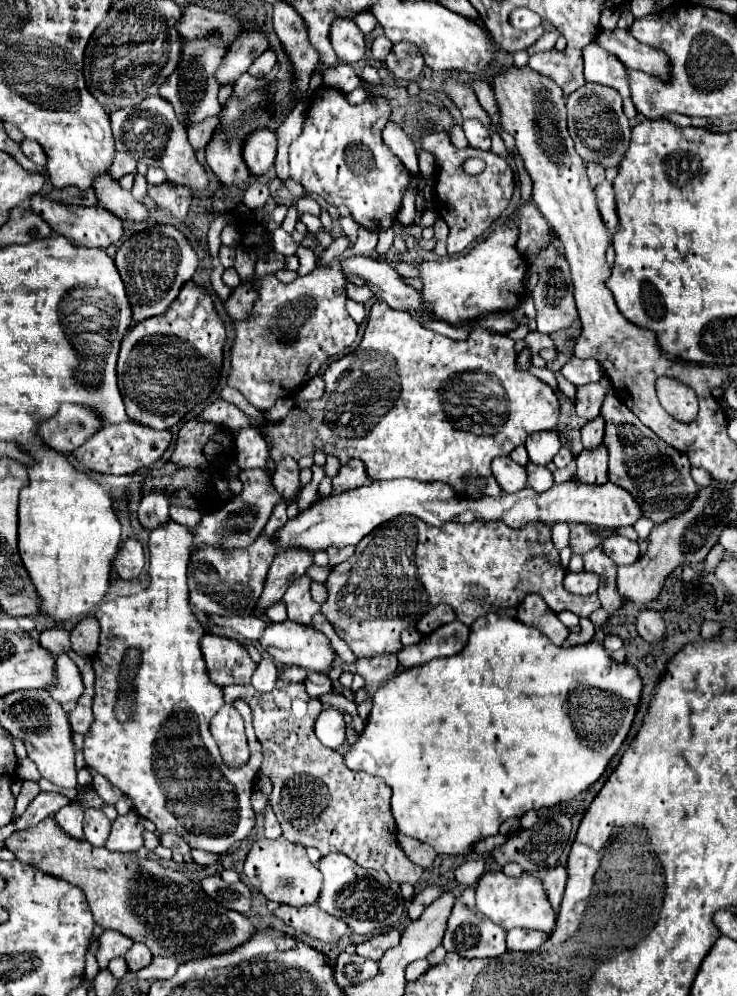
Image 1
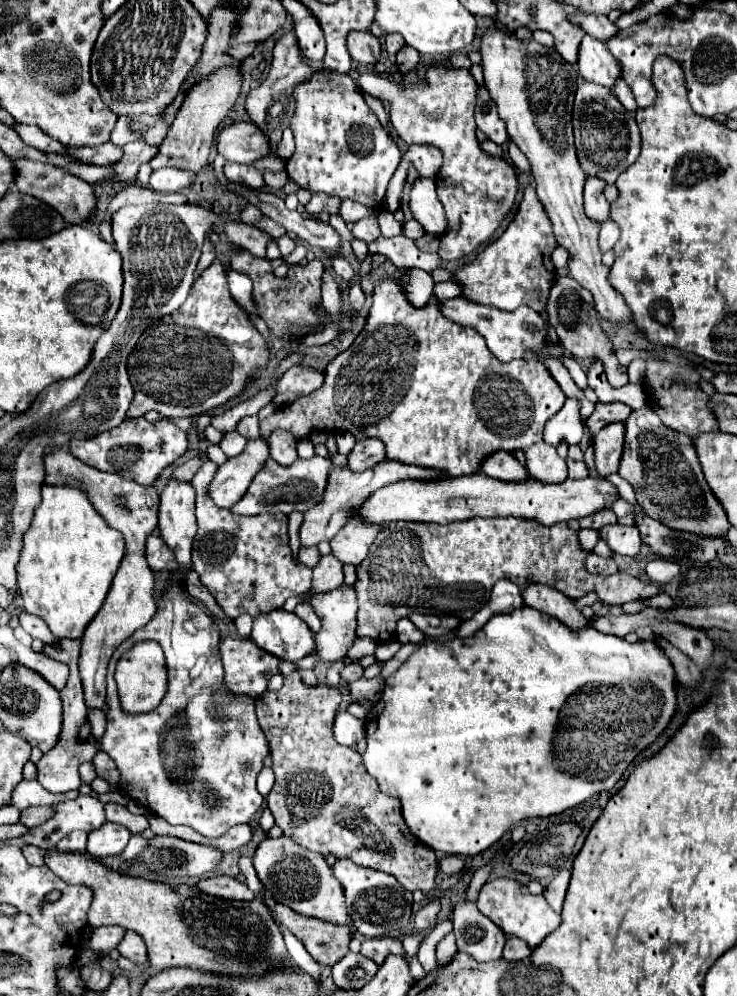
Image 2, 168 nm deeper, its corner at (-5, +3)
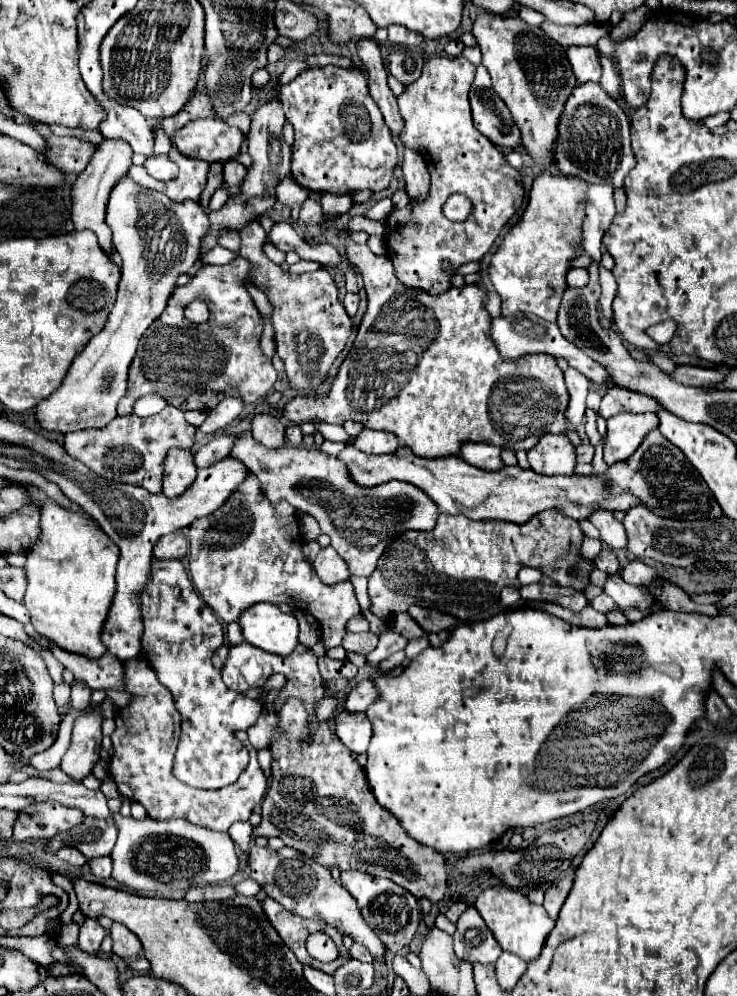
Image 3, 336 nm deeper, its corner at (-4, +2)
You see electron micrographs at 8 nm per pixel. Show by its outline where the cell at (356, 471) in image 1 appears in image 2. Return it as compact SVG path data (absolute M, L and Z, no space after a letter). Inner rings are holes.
M363 439L363 441L357 441L357 445L349 455L349 469L361 473L379 465L381 461L385 461L383 443L379 443L379 439Z

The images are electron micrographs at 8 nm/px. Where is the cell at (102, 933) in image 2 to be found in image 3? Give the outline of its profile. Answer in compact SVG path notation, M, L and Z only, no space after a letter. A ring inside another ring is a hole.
M86 918L86 920L80 924L78 946L80 946L84 952L88 952L88 954L96 954L104 936L106 936L106 930L104 930L94 918Z

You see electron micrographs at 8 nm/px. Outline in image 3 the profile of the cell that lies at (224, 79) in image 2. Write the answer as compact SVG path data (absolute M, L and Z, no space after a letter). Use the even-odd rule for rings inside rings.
M172 150L168 156L170 156L170 160L174 160L180 166L180 174L178 174L178 178L174 178L170 182L156 184L156 190L164 192L170 200L176 200L176 202L186 202L186 200L200 202L200 194L206 186L208 164L200 162L200 160L184 158L176 150Z

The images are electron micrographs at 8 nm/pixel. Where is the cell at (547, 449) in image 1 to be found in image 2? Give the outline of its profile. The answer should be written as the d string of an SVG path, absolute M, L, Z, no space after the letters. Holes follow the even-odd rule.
M567 399L559 415L551 417L551 421L545 425L543 441L553 447L559 447L563 441L567 445L577 445L581 441L583 431L585 431L585 425L579 413L579 403L573 399Z

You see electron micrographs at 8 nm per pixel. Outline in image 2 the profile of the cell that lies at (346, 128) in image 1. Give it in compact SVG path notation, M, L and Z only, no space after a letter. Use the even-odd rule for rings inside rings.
M321 69L307 83L297 85L293 95L297 101L297 111L291 119L291 129L297 147L285 167L289 179L303 189L335 195L339 199L351 199L365 207L383 211L387 185L399 167L401 151L395 145L395 141L381 129L375 113L363 101L359 85L349 75L335 75L335 71Z

